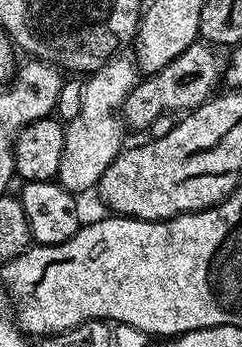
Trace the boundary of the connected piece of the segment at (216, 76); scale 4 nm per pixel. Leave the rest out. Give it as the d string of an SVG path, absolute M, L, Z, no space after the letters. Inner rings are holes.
M197 40L186 48L181 55L170 60L156 74L149 74L143 80L137 81L130 96L126 96L122 107L122 121L125 127L147 131L158 120L158 116L198 109L203 102L213 97L216 85L221 85L226 69L226 58L217 47ZM213 89L213 90L212 90ZM180 110L180 111L179 111Z

